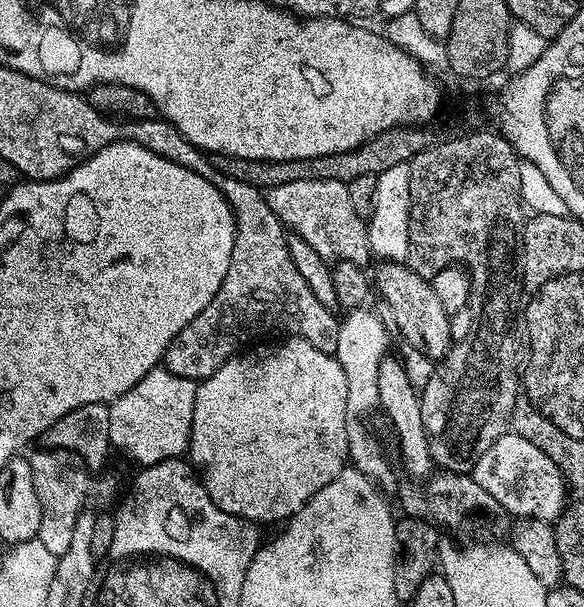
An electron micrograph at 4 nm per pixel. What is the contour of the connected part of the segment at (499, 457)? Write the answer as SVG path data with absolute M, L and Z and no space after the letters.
M523 436L501 438L490 446L480 461L476 461L472 478L480 489L492 493L511 517L556 521L568 506L568 488L562 470L544 449Z

